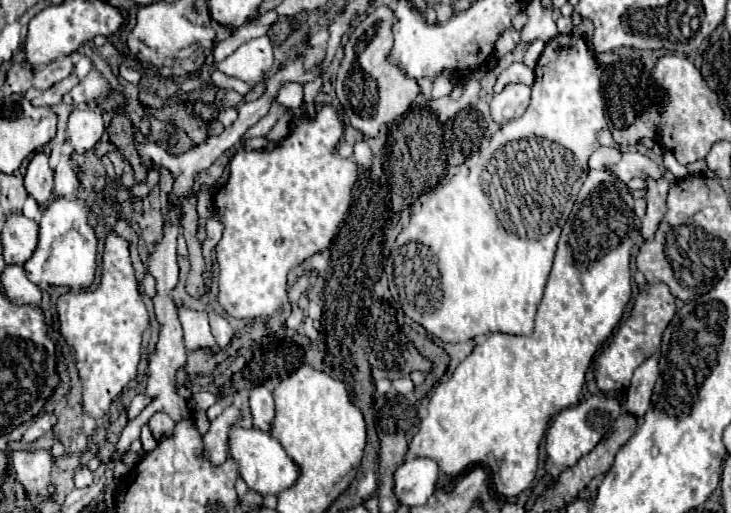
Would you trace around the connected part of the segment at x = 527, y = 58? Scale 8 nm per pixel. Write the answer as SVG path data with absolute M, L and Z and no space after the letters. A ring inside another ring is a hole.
M534 40L534 42L528 46L526 54L524 54L524 64L530 66L530 68L534 68L536 62L538 62L538 58L540 58L540 54L542 54L542 50L544 50L544 42L542 42L542 40Z

